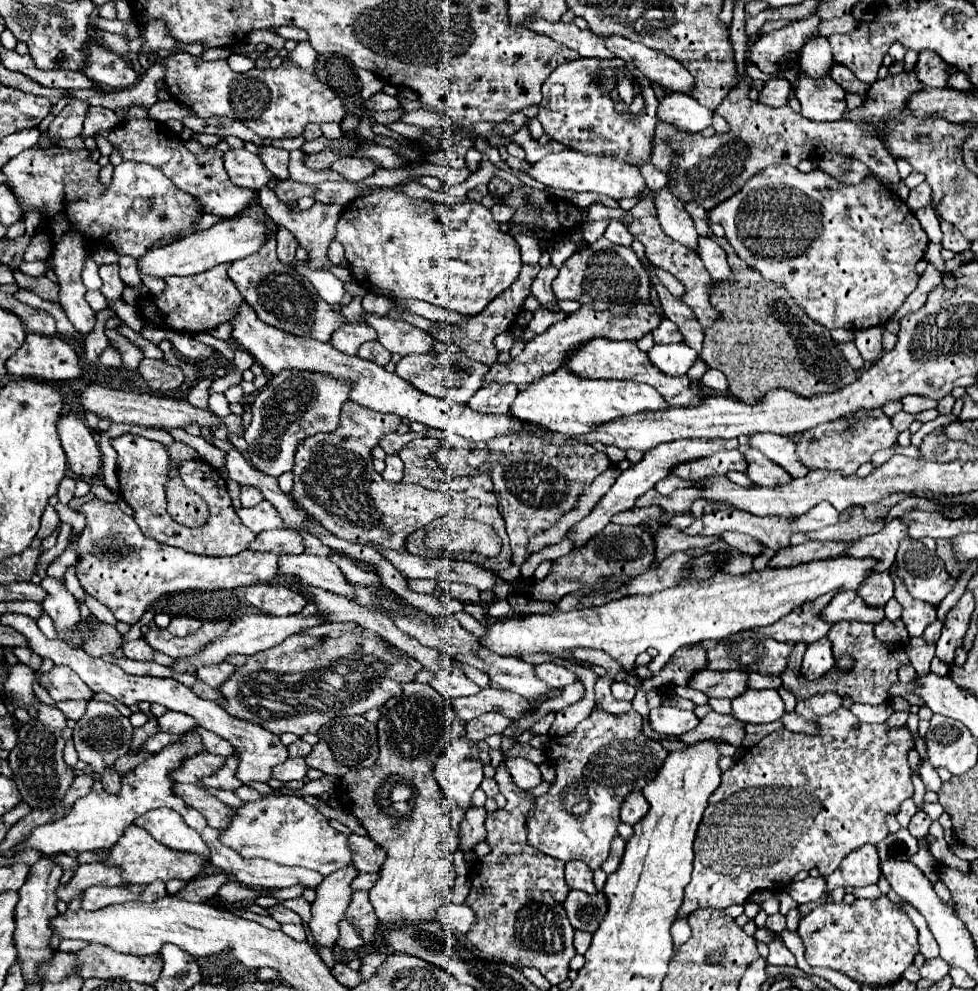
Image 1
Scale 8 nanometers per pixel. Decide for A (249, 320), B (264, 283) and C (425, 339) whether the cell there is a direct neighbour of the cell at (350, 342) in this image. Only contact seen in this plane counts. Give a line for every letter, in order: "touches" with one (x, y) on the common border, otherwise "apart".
A: touches (341, 350)
B: touches (336, 330)
C: touches (372, 328)

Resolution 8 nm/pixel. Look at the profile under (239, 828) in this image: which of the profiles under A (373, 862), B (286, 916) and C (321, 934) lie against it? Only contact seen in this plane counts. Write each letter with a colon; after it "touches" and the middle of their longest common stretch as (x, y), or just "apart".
A: touches (349, 848)
B: apart
C: touches (338, 869)

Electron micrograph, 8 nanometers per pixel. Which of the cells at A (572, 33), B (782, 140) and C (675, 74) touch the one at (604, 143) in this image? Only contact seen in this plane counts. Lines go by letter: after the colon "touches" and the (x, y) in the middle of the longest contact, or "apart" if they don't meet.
A: touches (597, 57)
B: touches (651, 141)
C: touches (622, 58)

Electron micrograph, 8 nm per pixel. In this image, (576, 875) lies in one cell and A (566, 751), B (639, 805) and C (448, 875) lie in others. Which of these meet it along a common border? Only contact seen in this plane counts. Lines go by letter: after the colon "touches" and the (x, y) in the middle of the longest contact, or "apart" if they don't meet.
A: touches (583, 861)
B: apart
C: apart

